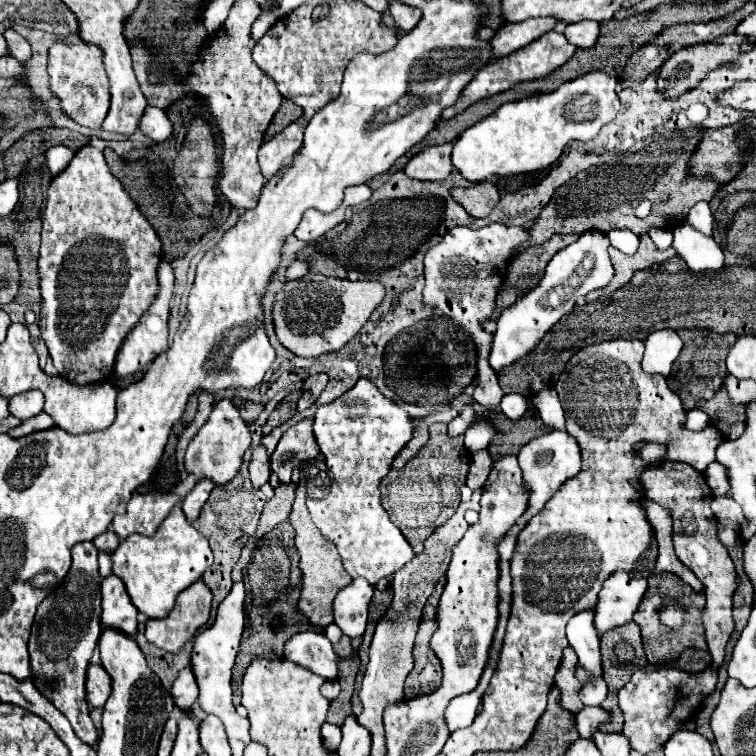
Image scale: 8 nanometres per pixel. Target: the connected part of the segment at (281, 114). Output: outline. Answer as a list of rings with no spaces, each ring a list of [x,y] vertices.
[[[284,99],[282,109],[276,113],[276,117],[272,119],[272,123],[270,123],[270,127],[268,127],[266,135],[264,135],[264,141],[270,141],[274,135],[278,135],[284,127],[288,127],[290,123],[294,123],[300,117],[302,117],[302,107],[298,107],[292,101]]]

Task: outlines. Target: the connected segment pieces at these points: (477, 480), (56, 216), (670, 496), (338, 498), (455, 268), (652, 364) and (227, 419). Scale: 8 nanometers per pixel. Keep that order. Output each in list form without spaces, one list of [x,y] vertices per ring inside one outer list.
[[[480,450],[472,454],[467,475],[467,486],[472,489],[482,489],[489,475],[492,459],[488,450]]]
[[[90,145],[82,147],[70,165],[50,181],[42,213],[42,245],[38,257],[42,293],[38,327],[54,367],[62,377],[78,385],[110,379],[118,347],[156,299],[156,269],[162,261],[160,255],[156,231],[140,213],[138,205],[126,195],[120,181],[110,173],[102,151]]]
[[[664,463],[660,469],[648,469],[642,475],[642,487],[648,499],[660,503],[662,507],[670,509],[672,521],[674,521],[674,549],[678,559],[694,571],[694,575],[704,583],[706,607],[701,611],[706,639],[708,639],[708,651],[712,655],[712,665],[716,669],[724,661],[724,649],[728,645],[728,639],[734,631],[734,619],[732,619],[732,595],[738,587],[736,583],[736,569],[734,563],[726,551],[726,547],[718,539],[718,521],[714,513],[710,511],[712,491],[706,485],[706,479],[700,471],[686,463]]]
[[[358,379],[358,383],[346,391],[342,397],[336,401],[322,405],[314,413],[314,435],[316,443],[320,447],[320,453],[324,455],[326,467],[332,473],[332,485],[328,497],[320,501],[308,501],[308,509],[312,515],[314,525],[328,537],[344,563],[344,569],[350,573],[350,577],[366,577],[372,585],[384,577],[392,577],[398,569],[402,569],[412,557],[412,547],[400,533],[400,529],[390,521],[390,515],[380,503],[380,481],[388,475],[390,465],[398,451],[412,439],[414,435],[414,419],[400,409],[392,399],[384,397],[376,383],[372,379]]]
[[[492,223],[480,229],[470,227],[454,227],[450,229],[444,239],[426,251],[424,259],[424,273],[426,273],[426,287],[424,287],[424,303],[442,311],[442,315],[450,317],[456,327],[462,327],[472,335],[478,347],[478,385],[474,389],[474,399],[488,411],[498,411],[504,391],[494,377],[492,367],[488,365],[490,341],[480,323],[490,319],[494,311],[494,299],[498,293],[498,285],[504,281],[506,267],[512,259],[514,249],[528,239],[528,229],[524,227],[506,227],[502,223]]]
[[[660,329],[648,335],[646,353],[642,359],[642,369],[646,373],[658,373],[668,377],[672,363],[682,351],[682,339],[672,329]]]
[[[222,399],[216,403],[208,421],[200,427],[200,431],[190,441],[184,463],[186,463],[188,473],[196,475],[198,479],[208,477],[216,485],[224,485],[238,473],[238,469],[242,465],[242,457],[248,447],[250,447],[250,429],[246,425],[246,421],[240,417],[232,399]]]

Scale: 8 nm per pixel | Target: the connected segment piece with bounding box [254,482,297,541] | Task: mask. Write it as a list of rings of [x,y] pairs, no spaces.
[[[291,482],[289,484],[280,483],[274,489],[274,496],[264,506],[258,529],[254,533],[254,541],[262,539],[278,523],[288,519],[294,502],[296,488],[297,485]]]

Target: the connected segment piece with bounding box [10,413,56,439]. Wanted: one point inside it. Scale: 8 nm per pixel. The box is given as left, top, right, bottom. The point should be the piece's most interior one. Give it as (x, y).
(40, 422)

